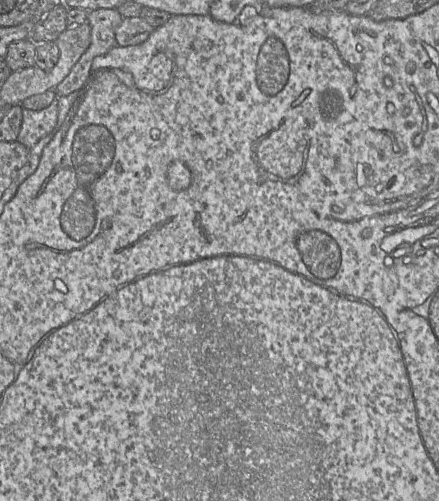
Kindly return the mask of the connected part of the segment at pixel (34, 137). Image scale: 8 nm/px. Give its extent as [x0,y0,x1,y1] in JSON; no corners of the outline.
[17,100,58,149]

